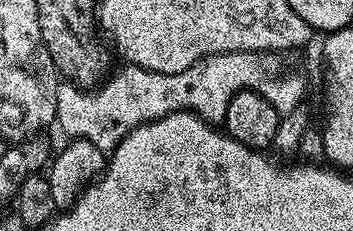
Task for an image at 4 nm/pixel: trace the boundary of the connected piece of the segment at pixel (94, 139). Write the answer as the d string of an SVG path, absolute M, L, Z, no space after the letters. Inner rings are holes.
M216 53L196 61L187 71L179 71L175 75L163 75L155 71L140 69L138 65L126 64L117 74L106 76L96 87L82 87L72 83L61 83L58 94L55 95L56 128L66 133L66 138L95 143L95 147L112 151L135 127L149 125L155 119L166 117L172 113L193 113L210 123L224 122L227 115L227 105L239 91L255 91L275 107L279 114L295 111L305 100L305 77L295 70L285 67L280 56L265 53Z

